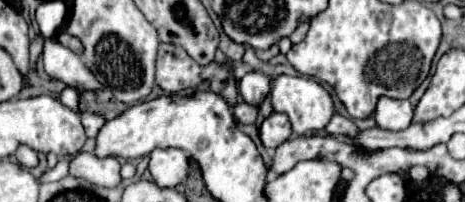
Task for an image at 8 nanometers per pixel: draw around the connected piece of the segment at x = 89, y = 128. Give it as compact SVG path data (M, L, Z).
M83 112L81 114L81 122L85 126L85 132L89 138L95 138L95 134L101 130L101 126L107 122L103 114L99 112Z

